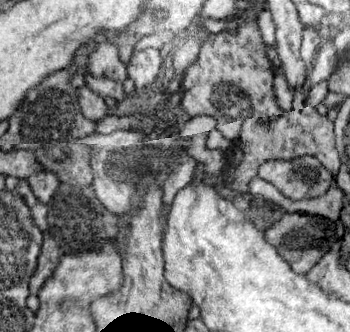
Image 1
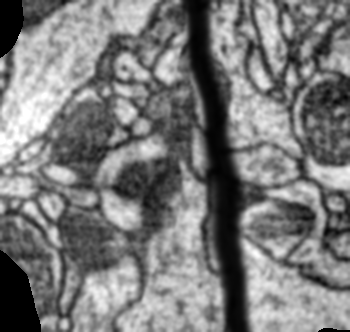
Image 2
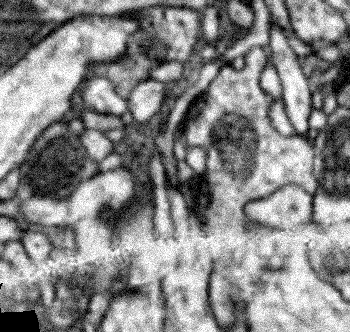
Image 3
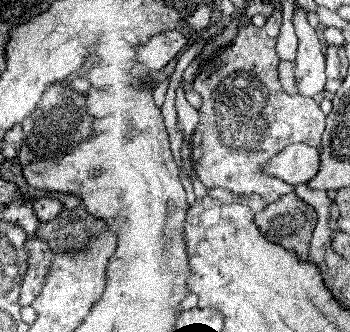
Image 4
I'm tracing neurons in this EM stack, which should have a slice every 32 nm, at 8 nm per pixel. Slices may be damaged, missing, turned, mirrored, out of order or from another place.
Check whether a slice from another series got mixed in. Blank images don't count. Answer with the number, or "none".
none

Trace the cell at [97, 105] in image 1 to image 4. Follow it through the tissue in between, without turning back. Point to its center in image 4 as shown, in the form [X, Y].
[100, 105]

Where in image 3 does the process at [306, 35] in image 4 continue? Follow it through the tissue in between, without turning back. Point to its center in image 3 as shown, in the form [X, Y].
[296, 99]

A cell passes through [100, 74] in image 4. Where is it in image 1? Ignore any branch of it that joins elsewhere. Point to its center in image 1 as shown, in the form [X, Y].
[105, 88]

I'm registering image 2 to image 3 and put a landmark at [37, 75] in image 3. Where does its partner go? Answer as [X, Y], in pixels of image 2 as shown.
[65, 34]

